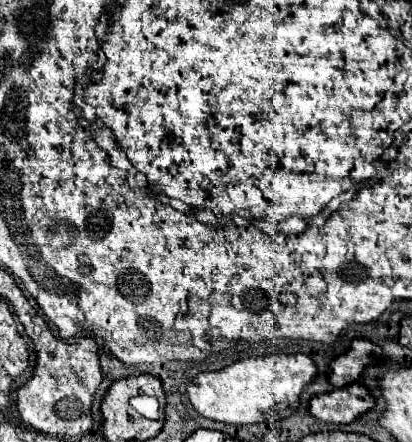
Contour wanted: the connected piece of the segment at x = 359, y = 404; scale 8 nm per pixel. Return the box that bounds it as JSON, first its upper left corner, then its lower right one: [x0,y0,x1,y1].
[309,382,375,424]

